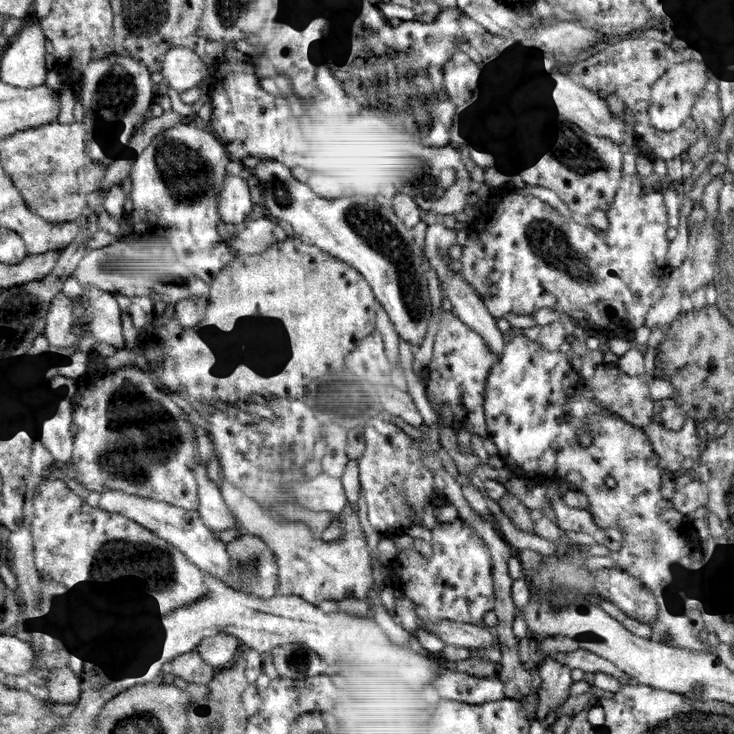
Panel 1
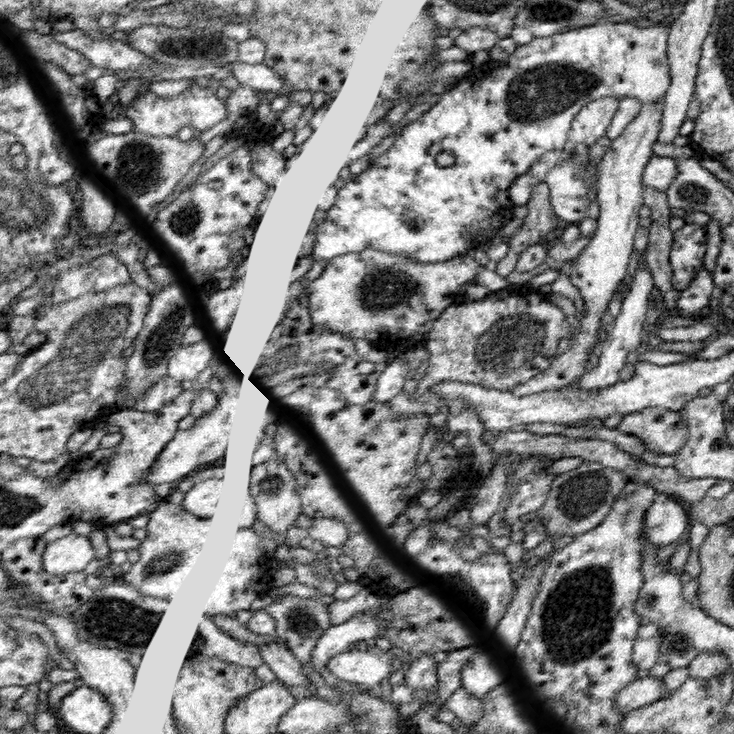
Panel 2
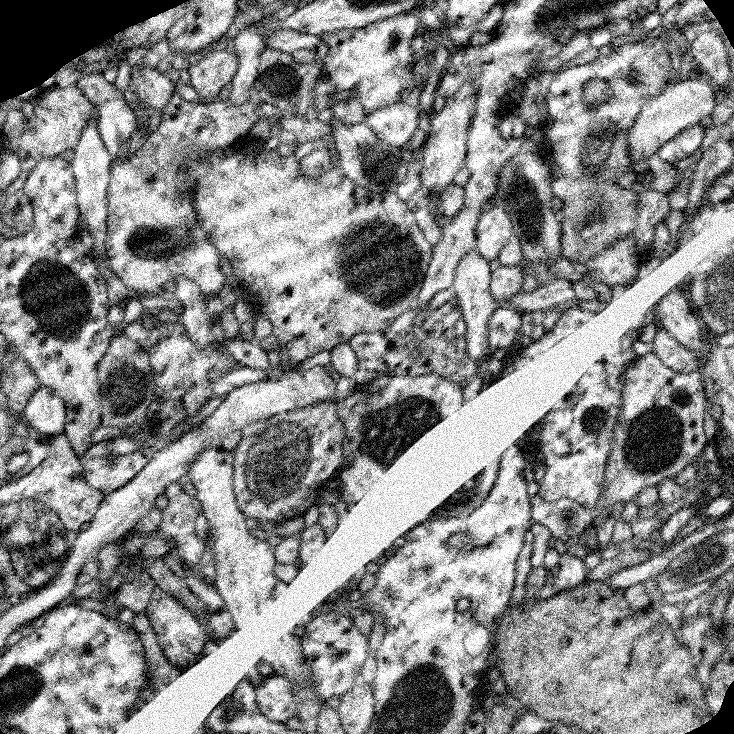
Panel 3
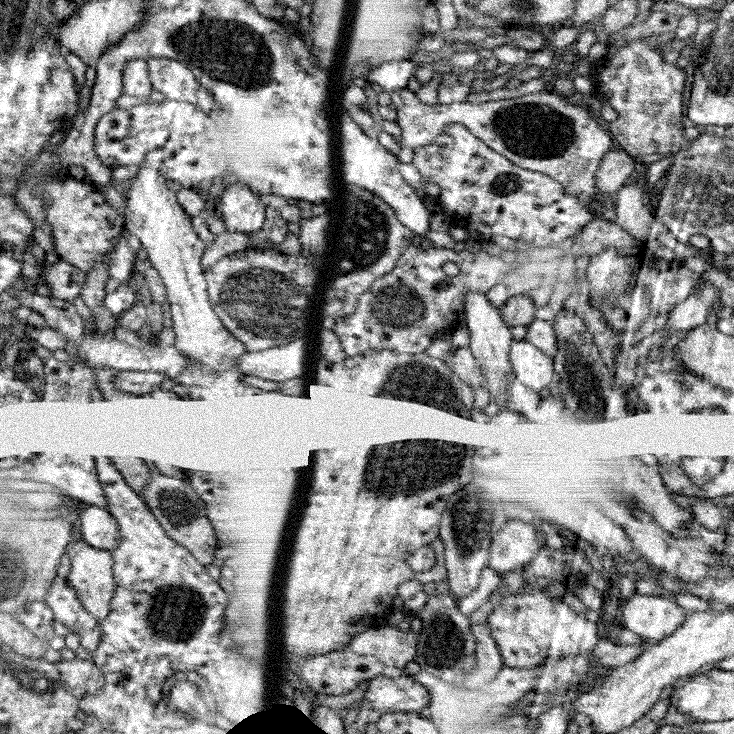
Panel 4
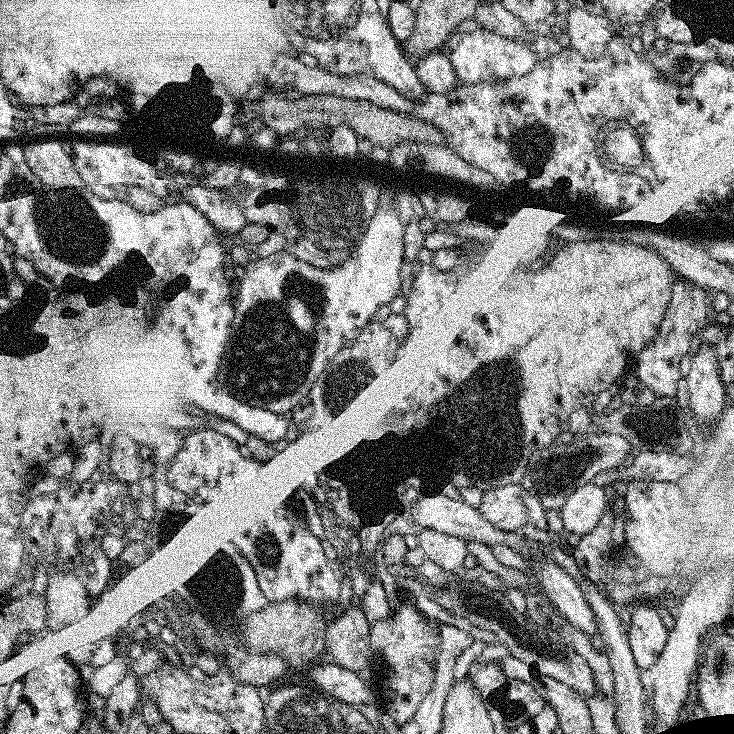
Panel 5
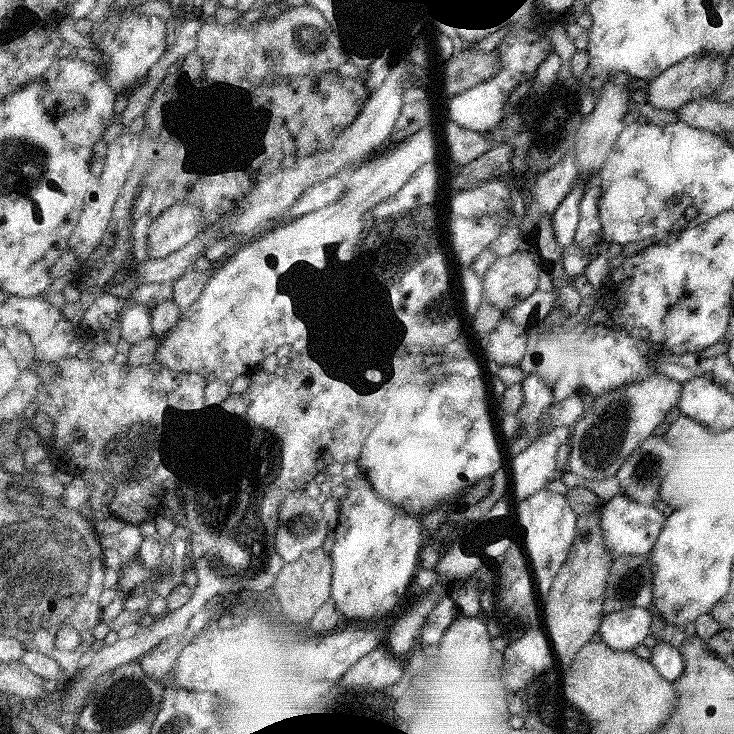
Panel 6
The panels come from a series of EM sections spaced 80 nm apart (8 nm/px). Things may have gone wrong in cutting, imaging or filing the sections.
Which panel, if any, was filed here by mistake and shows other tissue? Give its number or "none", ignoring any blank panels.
6

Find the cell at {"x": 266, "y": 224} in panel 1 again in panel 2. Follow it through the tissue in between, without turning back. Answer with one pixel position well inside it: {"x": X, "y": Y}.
{"x": 279, "y": 503}

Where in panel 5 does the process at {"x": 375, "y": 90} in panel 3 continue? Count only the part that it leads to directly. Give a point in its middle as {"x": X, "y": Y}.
{"x": 659, "y": 523}

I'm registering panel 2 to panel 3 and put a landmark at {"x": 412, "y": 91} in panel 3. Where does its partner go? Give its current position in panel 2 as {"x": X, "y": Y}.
{"x": 173, "y": 521}

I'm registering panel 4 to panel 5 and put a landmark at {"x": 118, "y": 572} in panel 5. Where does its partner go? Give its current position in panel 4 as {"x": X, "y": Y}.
{"x": 539, "y": 58}

